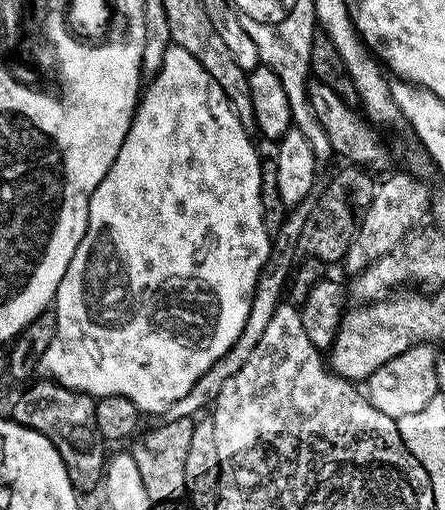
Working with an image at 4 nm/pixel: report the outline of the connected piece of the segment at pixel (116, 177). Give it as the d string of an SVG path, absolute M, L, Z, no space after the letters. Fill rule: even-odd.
M169 45L165 59L155 77L147 82L142 96L136 106L136 114L132 117L132 126L118 151L118 159L106 171L102 183L90 195L88 222L82 235L82 243L78 243L78 251L74 251L74 259L70 259L70 267L66 267L66 275L62 275L62 283L56 292L54 312L56 314L56 330L54 339L50 339L50 347L46 347L46 355L42 355L40 369L51 380L77 389L80 393L89 393L92 398L106 395L122 395L130 399L140 408L141 414L167 414L168 409L234 347L238 335L242 335L242 327L246 327L246 315L250 315L250 303L258 283L260 269L266 263L268 254L274 245L266 227L262 227L262 199L260 198L260 163L261 154L256 154L252 146L253 138L242 127L236 112L230 107L228 97L222 95L222 87L210 79L206 67L177 45Z

